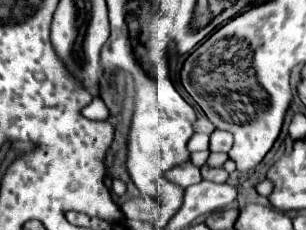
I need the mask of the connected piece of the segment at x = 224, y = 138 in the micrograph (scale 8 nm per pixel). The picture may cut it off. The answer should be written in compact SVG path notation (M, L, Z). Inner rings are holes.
M214 130L210 136L210 152L228 152L232 148L232 136L224 130Z

